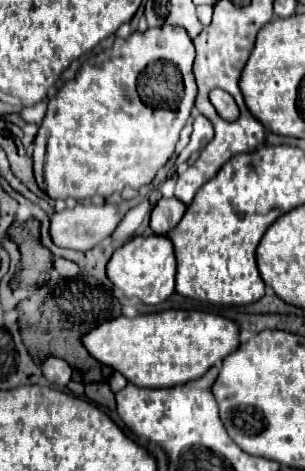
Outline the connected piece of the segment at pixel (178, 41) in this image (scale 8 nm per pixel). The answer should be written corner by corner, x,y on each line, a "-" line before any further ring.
161,25
161,27
153,27
147,31
135,31
131,33
127,39
115,39
115,43
109,49
103,49
101,53
89,57
77,71
77,75
67,81
53,99
49,99
47,103
47,113
43,123
39,125
39,131
35,135
35,151
33,151
33,169
35,169
35,179
37,185
51,197
51,199
67,199
73,197
77,201
81,199
89,199
93,195
101,195
101,197
109,197
111,193
121,193
123,189
131,187
131,189
141,189
143,185
149,185
155,177
155,173
167,163
167,159
173,155
175,145
179,141
179,133
185,127
195,97
197,97
197,85
195,85
195,77
193,77
193,59
195,59
195,49
193,43
187,35
187,31
183,27
175,27
175,25

